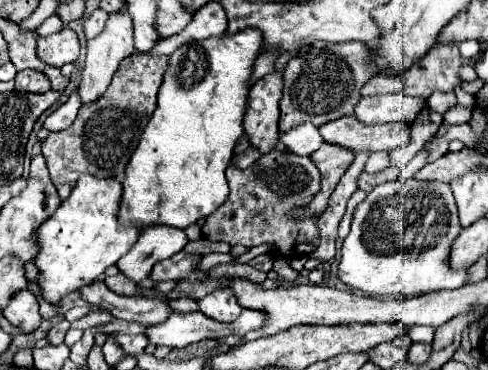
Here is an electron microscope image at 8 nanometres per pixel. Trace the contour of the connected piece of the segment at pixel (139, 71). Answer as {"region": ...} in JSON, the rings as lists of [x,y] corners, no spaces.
{"region":[[[146,53],[128,55],[124,61],[120,61],[120,67],[114,73],[106,93],[98,101],[84,103],[68,129],[46,137],[42,143],[42,155],[62,201],[68,199],[80,173],[90,173],[104,179],[122,177],[126,163],[130,161],[140,135],[156,109],[156,95],[164,81],[166,69],[168,57],[152,57]]]}

